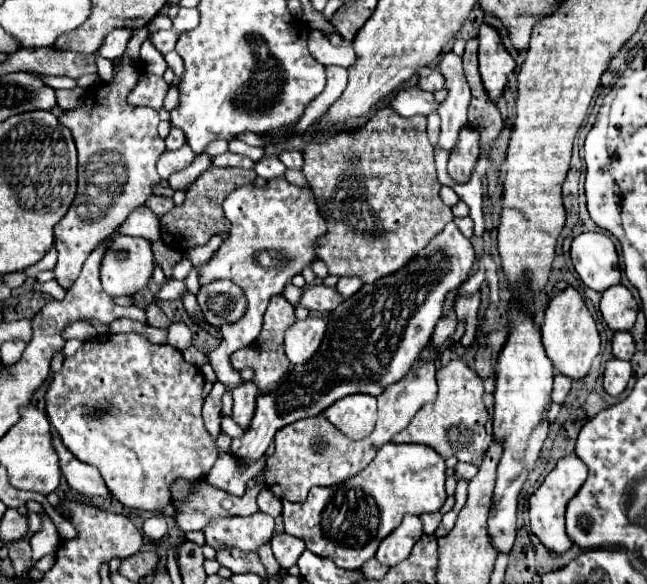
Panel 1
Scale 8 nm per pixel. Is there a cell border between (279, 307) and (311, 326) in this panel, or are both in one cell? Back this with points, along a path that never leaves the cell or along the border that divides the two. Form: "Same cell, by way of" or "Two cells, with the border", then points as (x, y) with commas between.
Two cells, with the border (292, 365), (288, 357), (286, 357), (284, 347), (284, 335), (285, 332), (287, 332), (287, 330), (293, 325), (293, 322), (296, 322), (297, 320)

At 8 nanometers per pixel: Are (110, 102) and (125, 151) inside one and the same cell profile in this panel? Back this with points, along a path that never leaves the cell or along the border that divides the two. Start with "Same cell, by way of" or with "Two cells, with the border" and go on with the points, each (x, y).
Same cell, by way of (105, 142)

